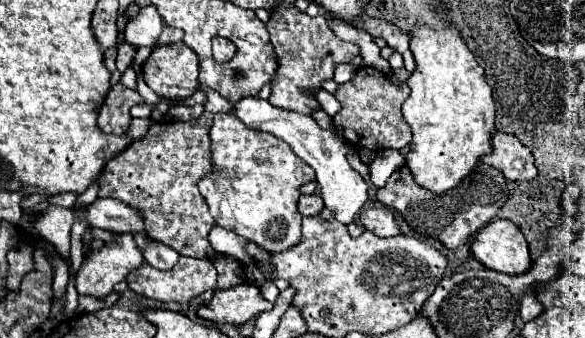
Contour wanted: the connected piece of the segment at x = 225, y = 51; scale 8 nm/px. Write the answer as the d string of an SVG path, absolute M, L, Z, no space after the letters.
M214 37L212 39L212 53L214 53L214 59L218 63L224 63L226 59L230 59L234 55L234 51L236 51L236 47L234 47L232 41L228 41L224 37Z

